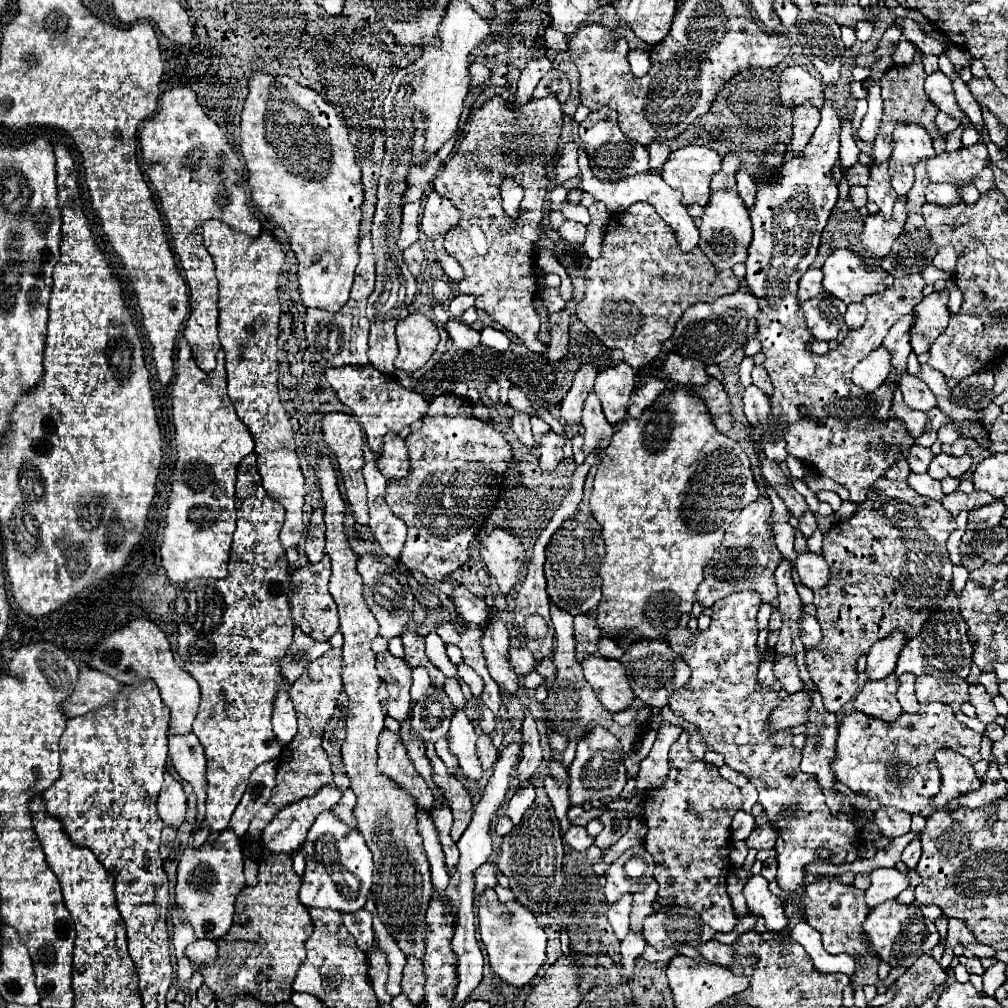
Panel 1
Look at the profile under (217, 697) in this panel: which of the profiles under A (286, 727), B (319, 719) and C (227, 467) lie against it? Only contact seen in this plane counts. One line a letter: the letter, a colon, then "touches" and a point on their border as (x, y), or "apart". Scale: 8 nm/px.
A: touches (271, 717)
B: touches (280, 753)
C: touches (232, 533)

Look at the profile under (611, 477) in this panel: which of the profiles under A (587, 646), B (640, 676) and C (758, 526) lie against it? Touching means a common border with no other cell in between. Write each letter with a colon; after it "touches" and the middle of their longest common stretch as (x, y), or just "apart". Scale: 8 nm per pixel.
A: touches (596, 625)
B: touches (649, 640)
C: touches (719, 546)

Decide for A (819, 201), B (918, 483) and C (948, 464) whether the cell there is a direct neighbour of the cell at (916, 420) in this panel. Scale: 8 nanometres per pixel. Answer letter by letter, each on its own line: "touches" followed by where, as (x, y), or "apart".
A: touches (903, 425)
B: apart
C: apart

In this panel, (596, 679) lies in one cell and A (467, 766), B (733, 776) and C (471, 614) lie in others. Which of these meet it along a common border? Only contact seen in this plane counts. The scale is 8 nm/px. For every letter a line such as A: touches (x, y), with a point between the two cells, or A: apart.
A: apart
B: apart
C: apart

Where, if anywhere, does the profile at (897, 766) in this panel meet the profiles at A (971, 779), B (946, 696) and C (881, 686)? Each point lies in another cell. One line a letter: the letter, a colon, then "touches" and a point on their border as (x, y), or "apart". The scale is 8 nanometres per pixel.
A: touches (939, 770)
B: touches (941, 703)
C: touches (878, 717)

